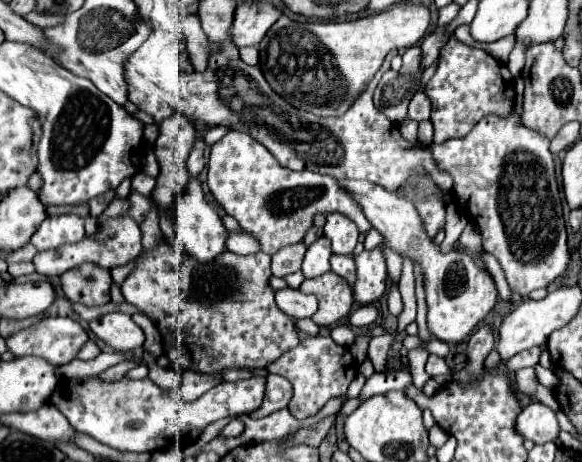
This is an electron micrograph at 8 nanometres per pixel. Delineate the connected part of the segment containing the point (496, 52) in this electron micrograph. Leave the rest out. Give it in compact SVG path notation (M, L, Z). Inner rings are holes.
M508 35L508 37L502 37L500 41L496 41L492 45L478 45L478 47L484 49L484 51L488 51L492 57L498 57L502 63L506 63L512 45L514 45L514 35Z

